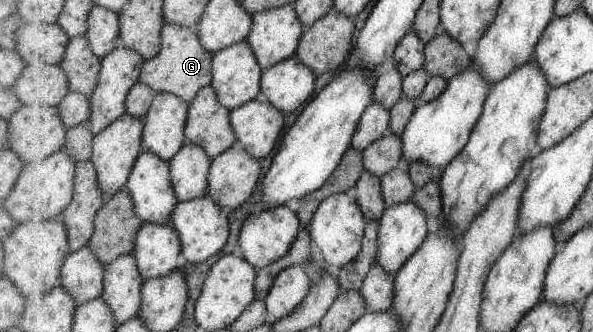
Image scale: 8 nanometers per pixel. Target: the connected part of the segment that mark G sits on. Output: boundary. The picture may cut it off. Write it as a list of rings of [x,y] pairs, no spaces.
[[[167,23],[162,31],[162,49],[157,56],[145,61],[141,82],[151,85],[156,92],[172,92],[188,103],[193,102],[203,87],[212,84],[212,52],[206,51],[195,27]]]

